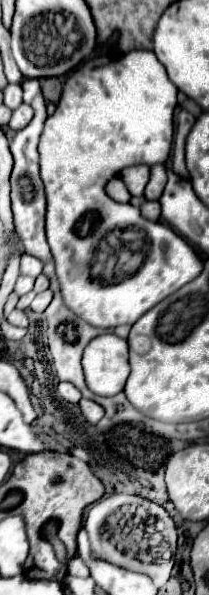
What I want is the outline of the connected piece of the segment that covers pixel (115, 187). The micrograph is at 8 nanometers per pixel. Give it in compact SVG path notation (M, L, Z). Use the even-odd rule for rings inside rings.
M119 177L109 179L105 191L107 191L107 195L109 195L111 199L115 199L115 201L119 201L119 203L127 203L127 201L131 199L131 195L127 195L127 187L125 187L125 183L123 183Z

